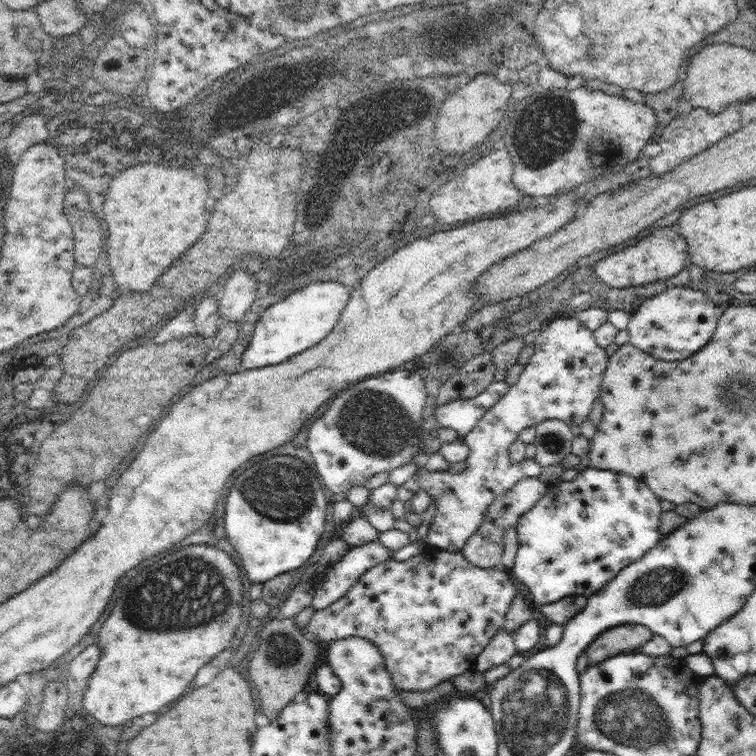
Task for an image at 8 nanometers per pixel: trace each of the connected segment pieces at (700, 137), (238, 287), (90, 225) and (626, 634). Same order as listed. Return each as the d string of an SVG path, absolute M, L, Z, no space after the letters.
M729 104L722 112L712 114L708 109L694 108L686 116L676 115L665 127L658 138L657 143L662 151L651 158L650 169L652 177L663 176L670 173L674 167L681 163L686 163L700 152L717 144L719 140L734 134L740 130L742 121L740 120L740 104Z
M235 267L235 271L231 274L226 284L223 286L224 290L220 292L218 300L220 306L218 309L221 323L228 322L241 322L244 318L246 311L252 306L252 303L257 298L258 280L254 278L254 273L248 267Z
M76 186L65 194L64 215L73 229L75 262L95 268L100 248L104 245L103 231L90 208L88 196L82 190L76 190Z
M622 624L602 632L587 646L588 666L595 666L605 659L621 653L641 650L642 646L652 639L652 631L640 624Z

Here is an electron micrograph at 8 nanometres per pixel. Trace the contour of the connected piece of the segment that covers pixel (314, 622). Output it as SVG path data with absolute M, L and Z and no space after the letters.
M426 543L424 551L412 557L410 560L400 562L390 557L388 561L380 562L366 570L366 572L360 576L358 582L356 582L342 598L336 600L332 605L322 610L317 610L313 614L310 623L304 629L312 632L314 636L317 637L318 641L325 641L330 644L334 643L336 640L350 637L366 638L368 641L374 642L374 645L378 645L378 649L383 655L387 671L390 673L392 681L395 682L399 690L427 692L434 688L434 686L441 684L441 682L473 669L477 662L477 657L482 653L482 650L490 643L490 640L502 630L505 624L506 613L512 604L512 600L514 600L518 593L516 586L512 583L512 580L510 580L510 576L505 568L480 568L468 562L467 558L462 554L462 551L450 552L449 550L440 550L439 547Z

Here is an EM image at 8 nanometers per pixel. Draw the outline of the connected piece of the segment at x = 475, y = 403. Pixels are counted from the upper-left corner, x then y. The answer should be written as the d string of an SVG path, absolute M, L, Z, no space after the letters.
M492 381L486 390L472 398L459 398L435 408L437 425L452 428L465 438L474 425L508 392L510 385L504 381Z

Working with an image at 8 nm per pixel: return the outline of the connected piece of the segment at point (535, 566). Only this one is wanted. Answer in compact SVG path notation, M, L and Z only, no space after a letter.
M587 467L581 472L577 472L576 476L571 481L557 481L553 485L548 486L548 491L540 497L540 500L530 510L526 511L517 524L517 539L519 542L518 550L515 556L515 562L513 564L512 572L515 576L528 586L531 598L534 598L536 604L548 604L556 602L564 596L581 594L584 596L592 596L598 590L602 590L604 586L611 580L616 578L616 575L626 566L640 560L650 548L654 548L663 535L658 531L660 526L660 514L662 514L662 508L660 508L661 499L650 490L650 487L642 481L636 480L629 474L624 474L612 470L600 470L596 467Z

